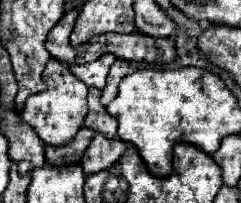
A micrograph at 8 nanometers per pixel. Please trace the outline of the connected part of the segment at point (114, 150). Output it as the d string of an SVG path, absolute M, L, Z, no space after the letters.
M96 134L88 146L88 150L82 156L82 168L84 174L94 174L100 172L108 166L112 166L128 148L128 144L124 140L118 138L106 138L104 134Z

